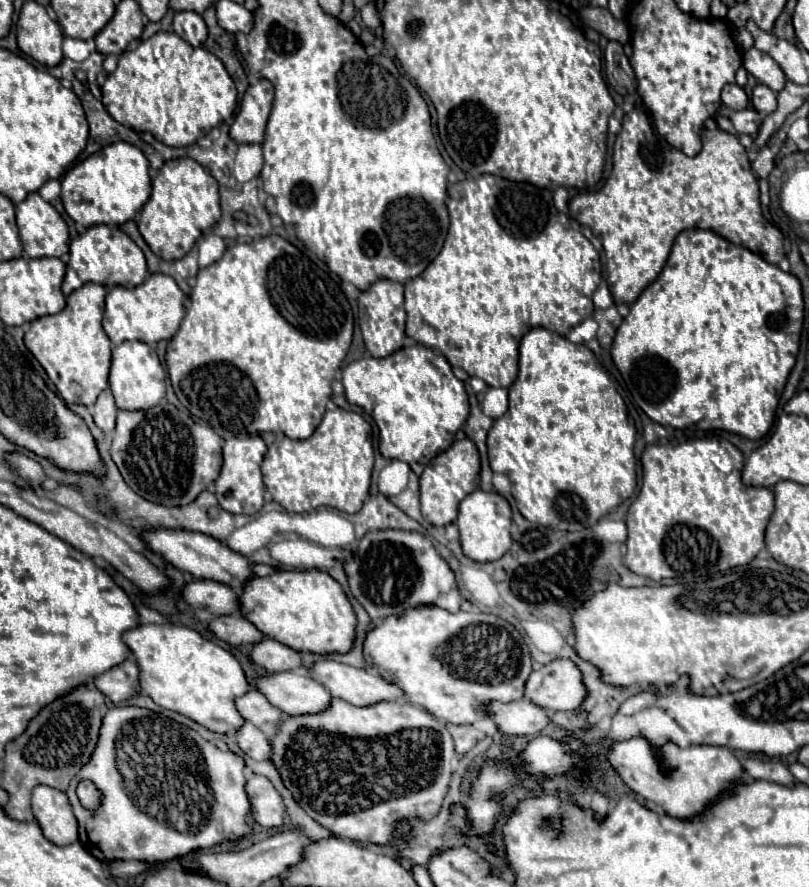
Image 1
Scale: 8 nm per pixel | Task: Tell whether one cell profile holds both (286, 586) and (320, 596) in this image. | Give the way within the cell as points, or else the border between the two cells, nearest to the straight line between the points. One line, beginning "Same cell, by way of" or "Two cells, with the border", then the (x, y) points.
Same cell, by way of (303, 597)

